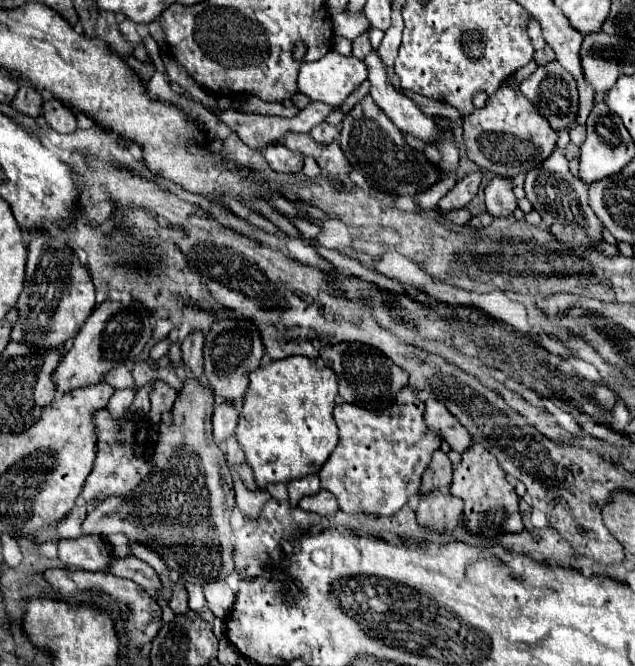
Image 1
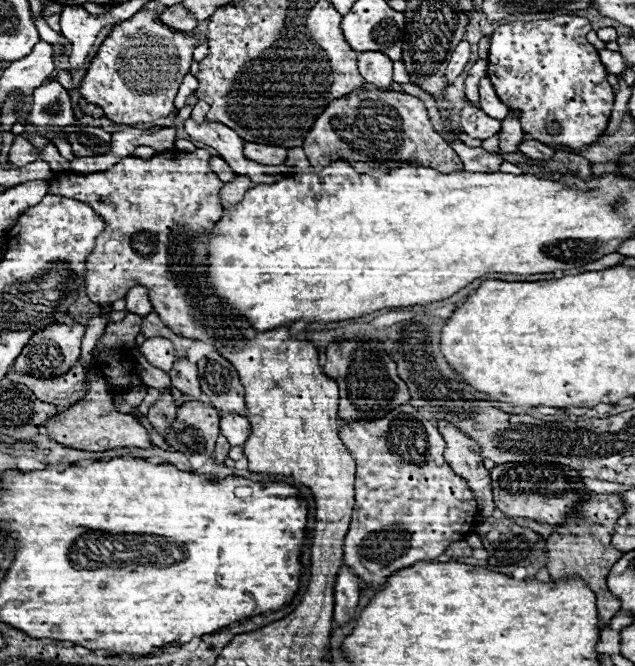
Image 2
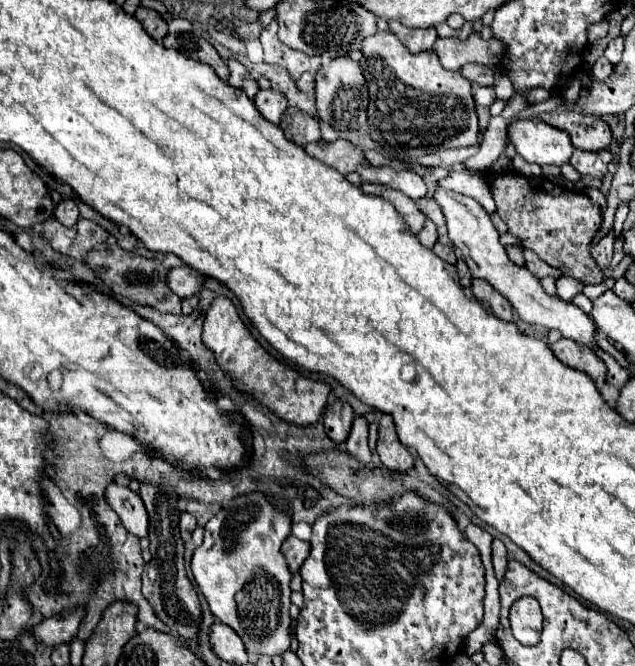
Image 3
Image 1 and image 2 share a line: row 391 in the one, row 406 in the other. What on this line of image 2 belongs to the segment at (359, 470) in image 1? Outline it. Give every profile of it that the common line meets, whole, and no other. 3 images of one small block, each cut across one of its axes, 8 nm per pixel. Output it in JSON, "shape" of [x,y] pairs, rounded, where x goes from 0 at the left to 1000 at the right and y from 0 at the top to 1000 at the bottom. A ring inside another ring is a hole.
{"shape":[[[646,607],[611,619],[589,634],[554,634],[535,643],[535,658],[561,691],[561,763],[551,796],[542,808],[542,847],[548,847],[570,877],[605,877],[624,856],[643,853],[652,844],[680,844],[721,811],[731,811],[746,790],[750,751],[734,724],[712,709],[699,691],[702,664],[690,643]]]}

